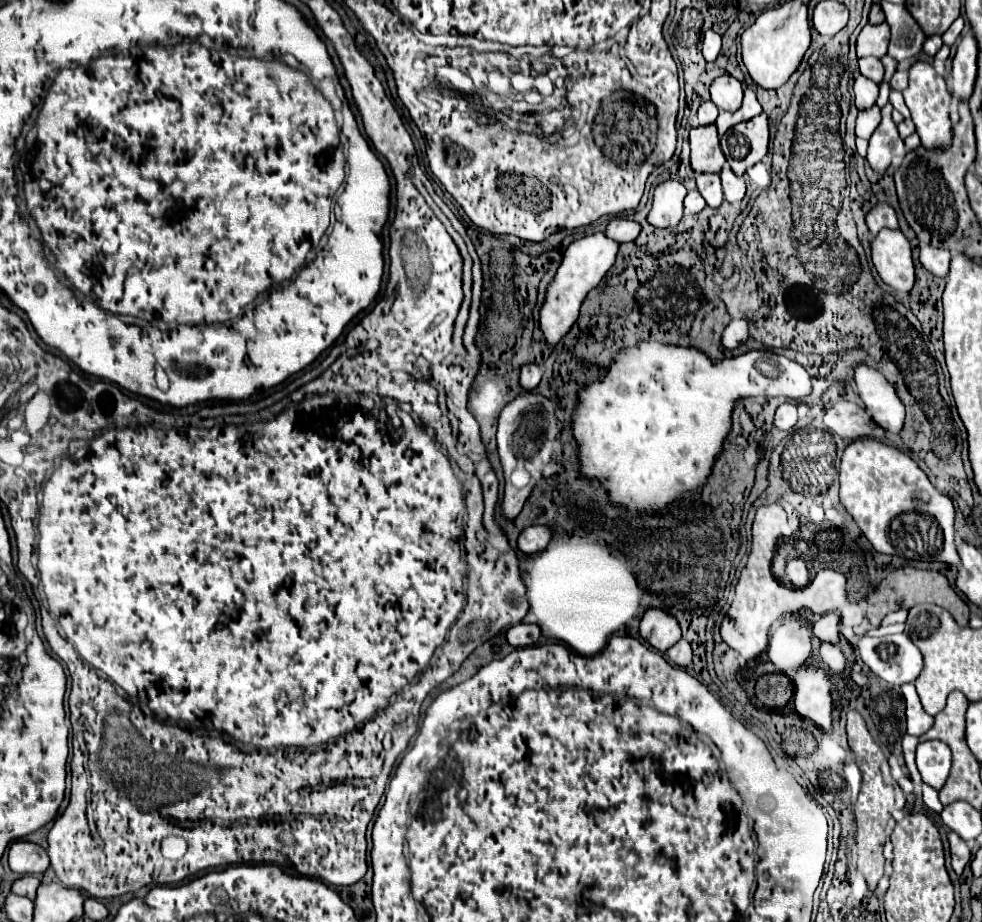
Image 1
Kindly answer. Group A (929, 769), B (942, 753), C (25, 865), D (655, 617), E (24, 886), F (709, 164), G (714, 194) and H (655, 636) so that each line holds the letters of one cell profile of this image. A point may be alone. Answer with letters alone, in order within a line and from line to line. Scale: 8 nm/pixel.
A B
C
D H
E
F
G

